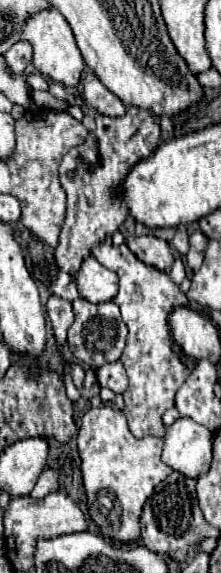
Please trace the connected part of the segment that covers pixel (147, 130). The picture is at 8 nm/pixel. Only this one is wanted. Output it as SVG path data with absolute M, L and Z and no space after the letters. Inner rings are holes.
M129 107L123 117L111 119L97 115L95 121L97 129L89 133L85 143L71 149L59 167L61 185L67 191L67 217L53 255L57 267L71 277L75 277L81 263L91 255L91 249L111 237L127 219L127 207L111 195L111 187L123 179L123 171L127 171L135 159L143 159L143 155L151 155L151 151L155 151L161 135L157 117L147 109Z

